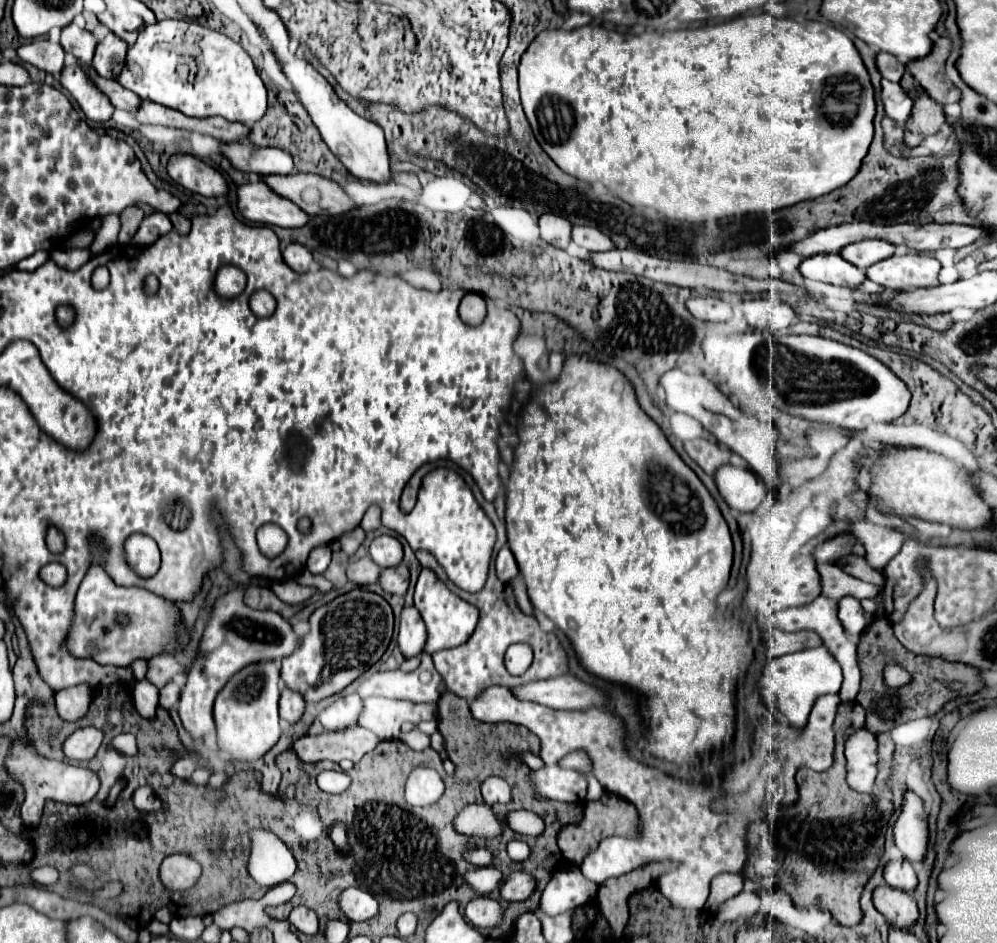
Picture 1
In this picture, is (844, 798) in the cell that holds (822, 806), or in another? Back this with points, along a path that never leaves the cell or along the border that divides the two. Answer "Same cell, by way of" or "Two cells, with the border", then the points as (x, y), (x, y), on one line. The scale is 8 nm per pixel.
Same cell, by way of (833, 801)

